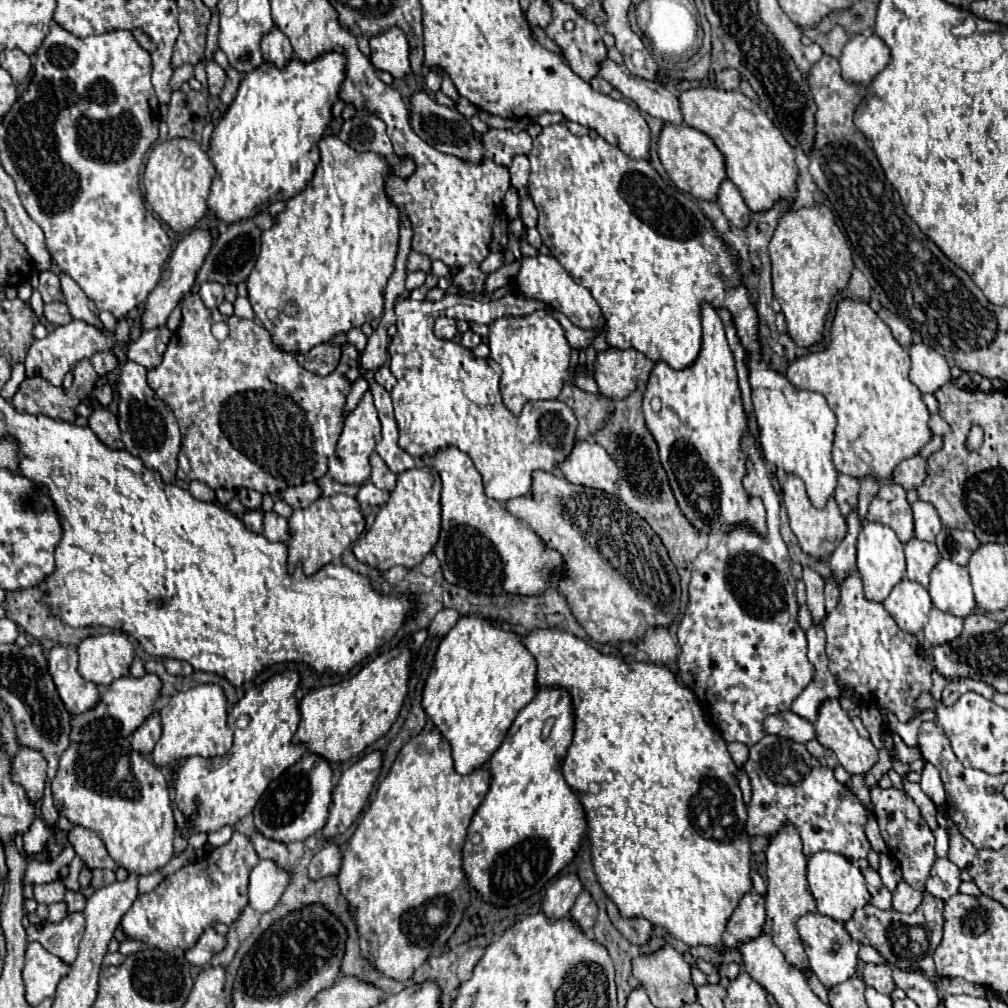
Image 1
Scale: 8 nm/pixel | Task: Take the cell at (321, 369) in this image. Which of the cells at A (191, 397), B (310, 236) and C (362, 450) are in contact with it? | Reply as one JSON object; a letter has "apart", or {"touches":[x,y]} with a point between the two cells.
{"A":{"touches":[310,371]},"B":{"touches":[311,348]},"C":"apart"}

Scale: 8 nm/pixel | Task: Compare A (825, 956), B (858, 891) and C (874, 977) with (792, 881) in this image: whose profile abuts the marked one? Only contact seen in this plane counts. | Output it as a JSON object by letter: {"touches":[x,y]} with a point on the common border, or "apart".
{"A":{"touches":[801,938]},"B":{"touches":[810,887]},"C":"apart"}

